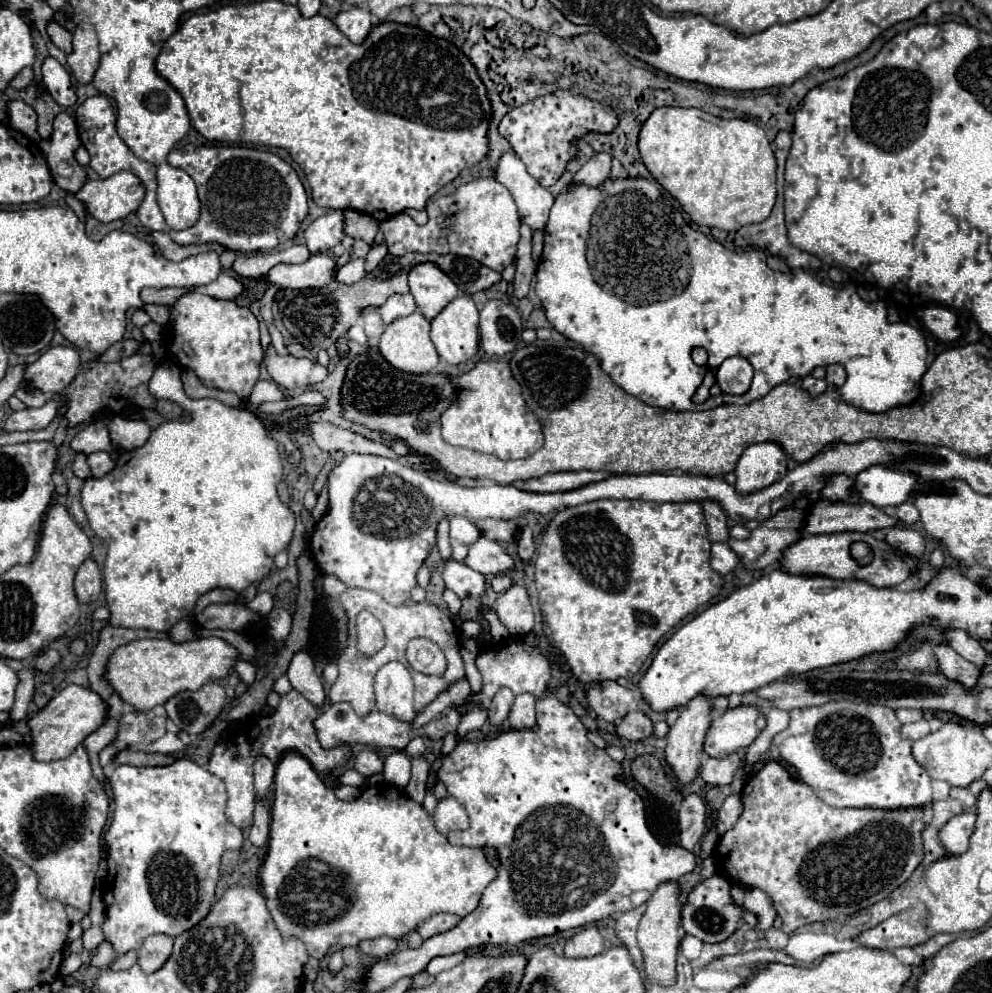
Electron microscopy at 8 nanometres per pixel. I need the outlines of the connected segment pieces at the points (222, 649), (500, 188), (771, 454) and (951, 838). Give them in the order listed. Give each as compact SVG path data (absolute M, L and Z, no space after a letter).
M196 637L184 643L172 639L140 639L112 653L106 679L126 703L134 705L138 711L150 711L154 705L164 705L180 691L196 691L208 681L228 677L238 661L238 649L220 637Z
M478 179L462 185L454 195L440 197L426 207L428 223L418 225L406 213L390 217L380 223L386 235L388 253L454 253L464 255L488 265L490 269L502 271L514 263L516 245L520 239L520 217L510 191L494 179Z
M756 443L746 447L736 465L736 485L740 495L760 491L786 475L786 453L778 443Z
M974 813L954 815L950 821L944 823L938 837L940 837L940 843L944 845L946 853L960 855L960 853L964 853L968 849L968 839L970 839L970 835L974 831L974 823L976 823Z

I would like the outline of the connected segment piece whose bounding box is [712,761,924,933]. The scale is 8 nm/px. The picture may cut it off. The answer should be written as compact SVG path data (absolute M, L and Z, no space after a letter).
M768 761L746 781L742 805L744 811L738 823L720 837L712 851L712 859L718 875L724 879L746 889L762 889L772 899L772 905L784 923L784 933L792 933L814 921L854 915L856 911L882 901L914 873L924 855L924 809L836 809L820 801L808 785L792 779L778 761Z

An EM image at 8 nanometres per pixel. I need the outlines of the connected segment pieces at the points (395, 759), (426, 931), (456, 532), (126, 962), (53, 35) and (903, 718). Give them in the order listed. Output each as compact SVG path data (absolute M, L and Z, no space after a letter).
M404 751L392 753L384 759L384 779L390 785L404 789L410 781L410 757Z
M436 913L434 917L430 917L428 921L424 921L424 923L418 927L418 933L422 935L422 939L428 939L428 937L432 937L432 935L450 931L450 929L456 927L458 923L460 923L460 917L458 917L458 915L452 915L452 913Z
M454 517L450 521L450 545L452 545L452 559L454 561L464 561L468 555L468 547L476 543L480 537L480 531L476 525L464 517Z
M128 951L128 953L124 953L124 955L120 955L112 965L110 965L110 969L122 969L122 967L132 967L134 963L136 963L136 951Z
M52 21L48 25L48 35L60 51L64 51L66 55L72 51L72 35L64 27L60 27L56 21Z
M896 709L894 713L900 719L900 723L914 723L914 721L920 721L924 717L922 709Z

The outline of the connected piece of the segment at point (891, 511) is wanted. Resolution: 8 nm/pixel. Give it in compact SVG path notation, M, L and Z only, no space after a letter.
M906 501L902 505L894 505L894 507L886 507L884 513L888 513L890 517L896 517L904 525L912 525L912 523L916 523L920 519L920 513L918 513L918 509L916 509L916 505L912 501Z

